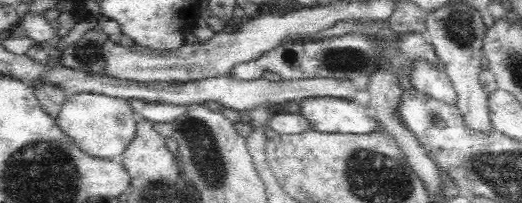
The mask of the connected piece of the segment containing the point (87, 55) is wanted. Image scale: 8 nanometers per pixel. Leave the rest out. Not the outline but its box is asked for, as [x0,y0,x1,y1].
[61,37,106,74]

